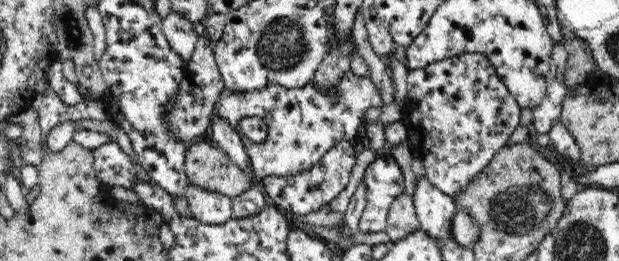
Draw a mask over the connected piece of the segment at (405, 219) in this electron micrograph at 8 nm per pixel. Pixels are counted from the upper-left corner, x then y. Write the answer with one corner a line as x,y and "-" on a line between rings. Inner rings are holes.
402,194
390,204
385,232
392,243
396,243
418,230
419,220
415,212
413,197

